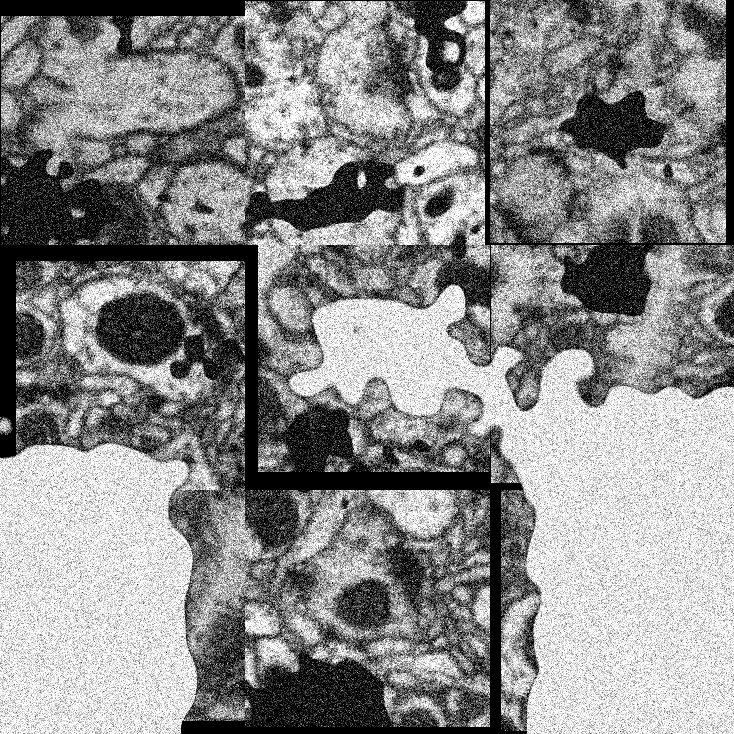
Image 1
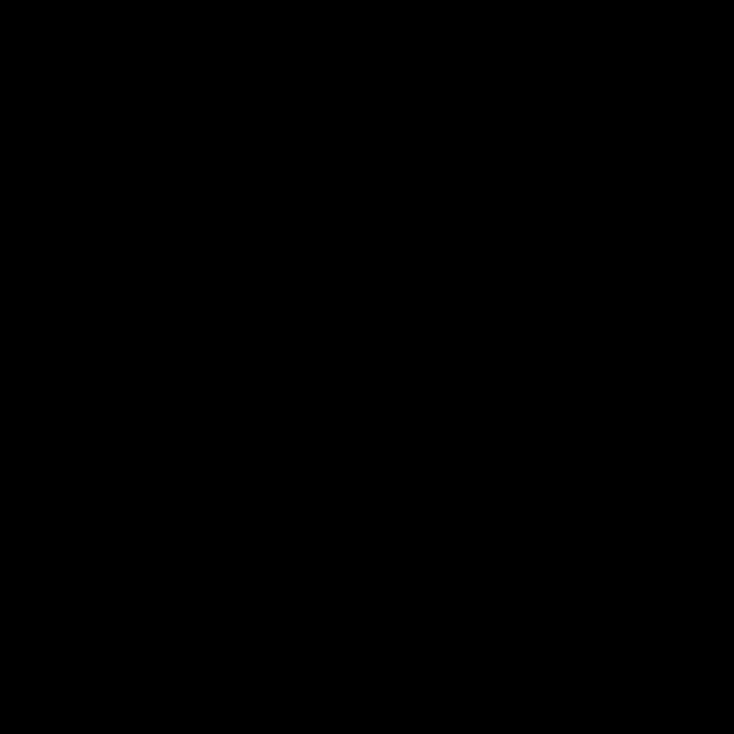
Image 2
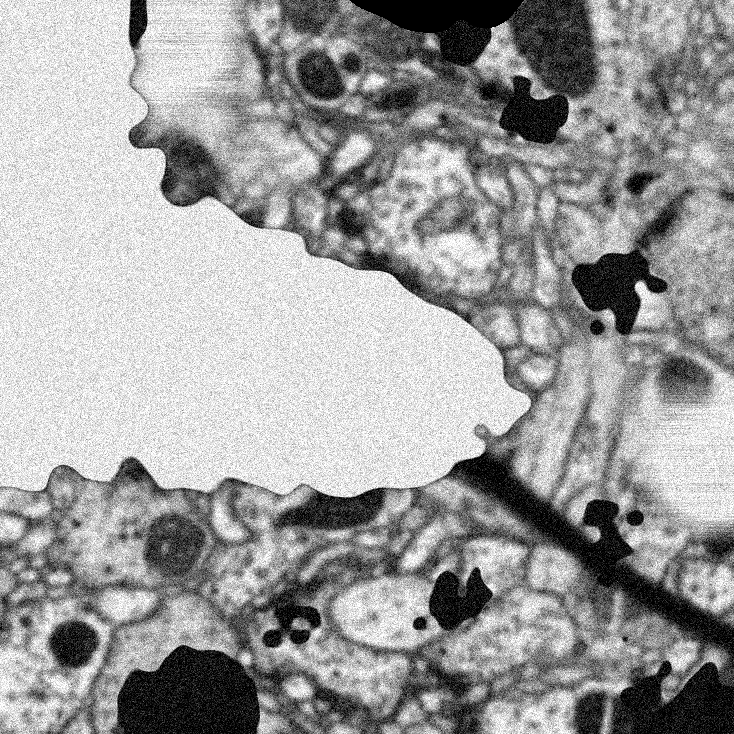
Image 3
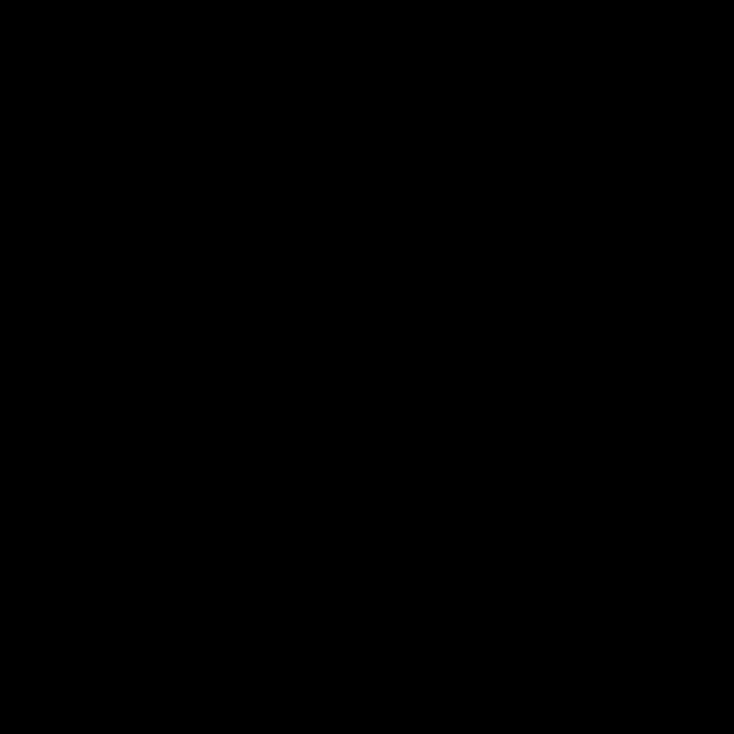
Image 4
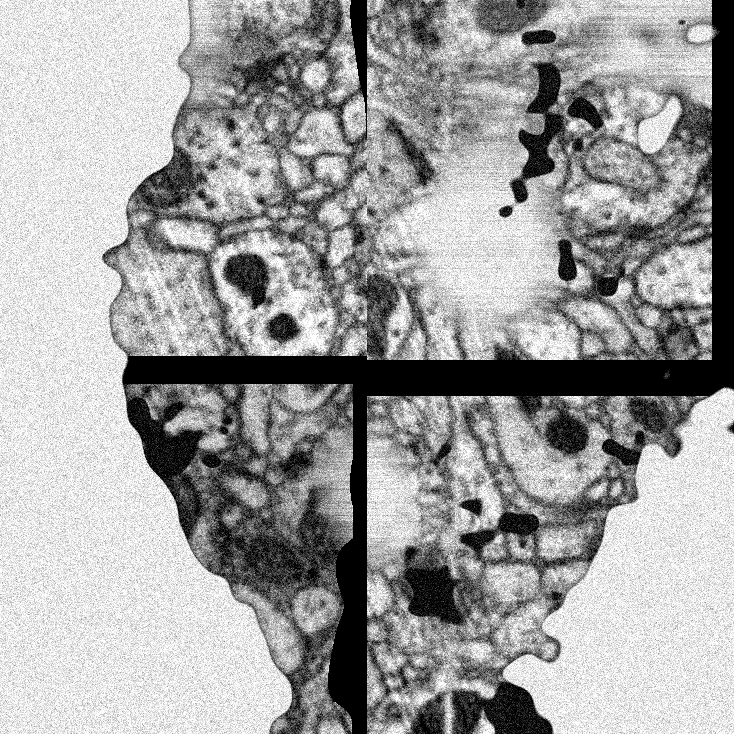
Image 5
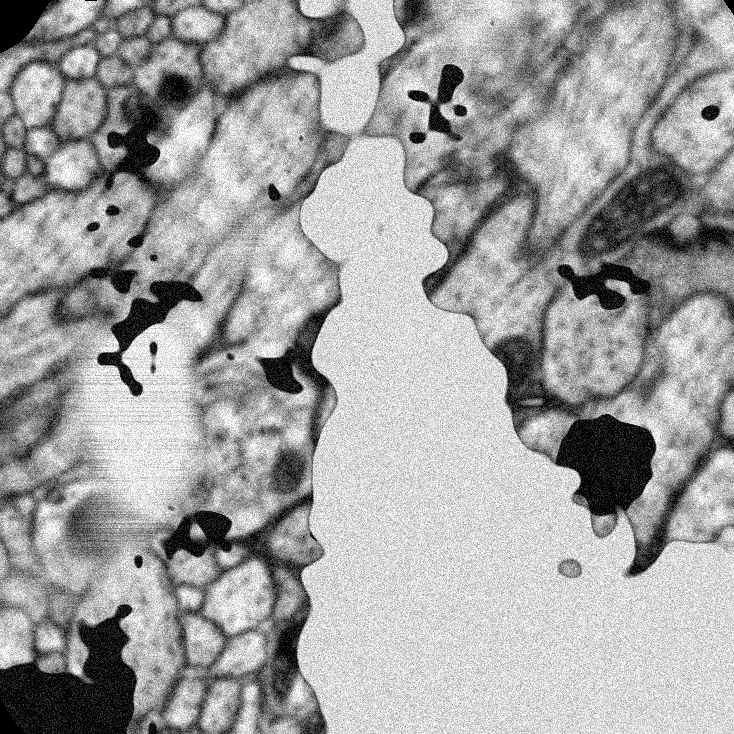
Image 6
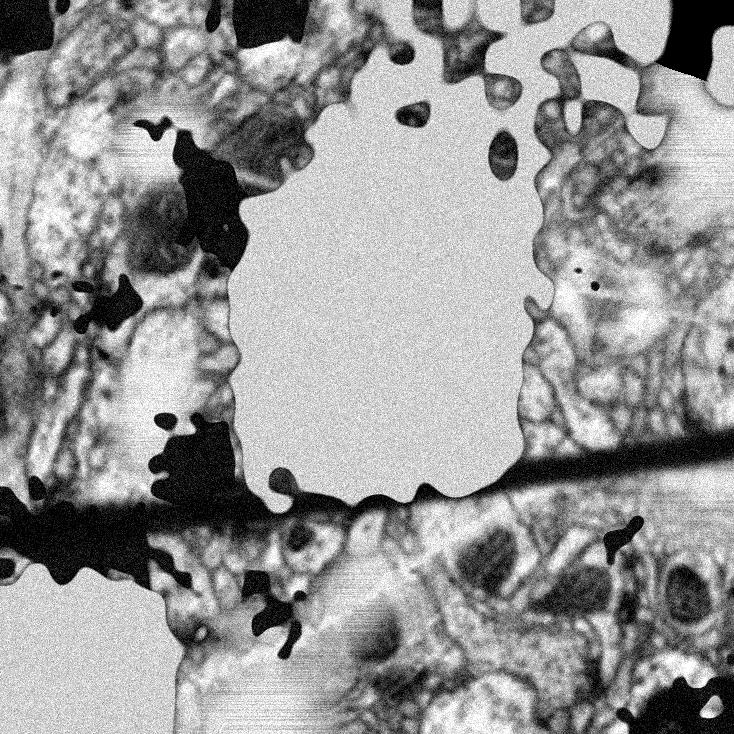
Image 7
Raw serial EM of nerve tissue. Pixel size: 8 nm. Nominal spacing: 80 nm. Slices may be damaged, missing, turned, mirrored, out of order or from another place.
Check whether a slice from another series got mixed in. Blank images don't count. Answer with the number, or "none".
6

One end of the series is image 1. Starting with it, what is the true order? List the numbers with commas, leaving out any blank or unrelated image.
1, 7, 3, 5

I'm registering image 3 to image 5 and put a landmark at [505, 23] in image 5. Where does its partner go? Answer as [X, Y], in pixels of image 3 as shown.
[574, 87]

